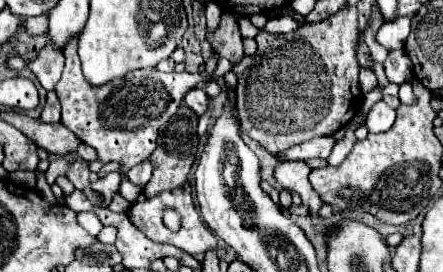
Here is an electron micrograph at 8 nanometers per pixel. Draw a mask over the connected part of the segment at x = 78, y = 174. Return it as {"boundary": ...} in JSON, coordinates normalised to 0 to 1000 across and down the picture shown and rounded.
{"boundary":[[[185,585],[163,592],[158,614],[153,614],[153,636],[149,636],[149,651],[163,665],[163,680],[167,680],[172,695],[181,695],[203,739],[212,739],[217,724],[212,724],[212,702],[203,695],[203,658],[199,658],[199,643],[203,643],[199,599],[185,592]]]}

